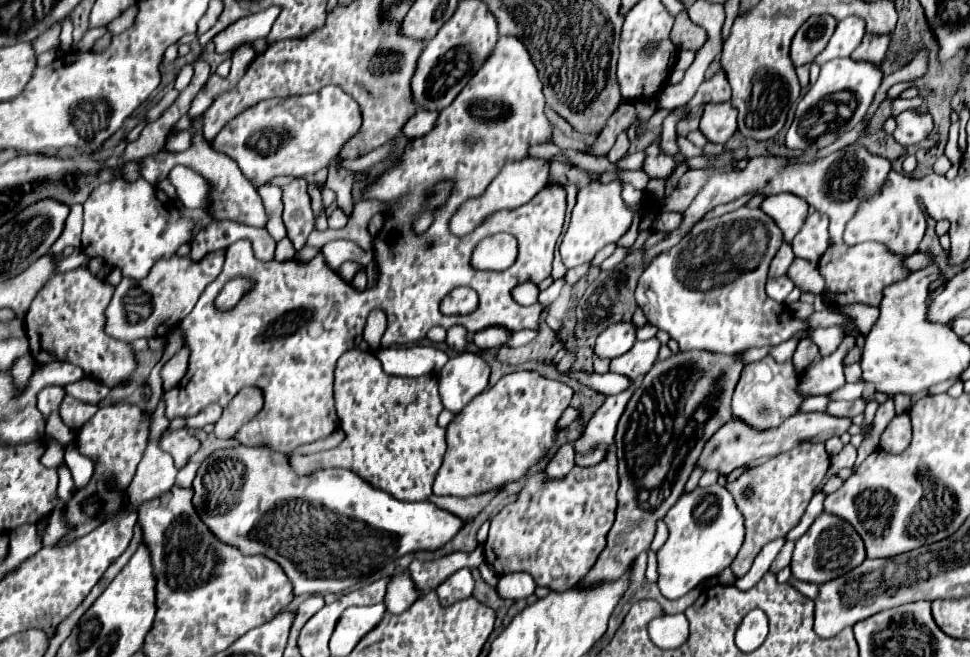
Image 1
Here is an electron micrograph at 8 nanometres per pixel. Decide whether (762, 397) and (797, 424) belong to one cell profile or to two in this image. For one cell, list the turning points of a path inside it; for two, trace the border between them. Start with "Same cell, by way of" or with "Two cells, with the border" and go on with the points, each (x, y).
Two cells, with the border (736, 416), (762, 430), (780, 426), (781, 422), (799, 412)

